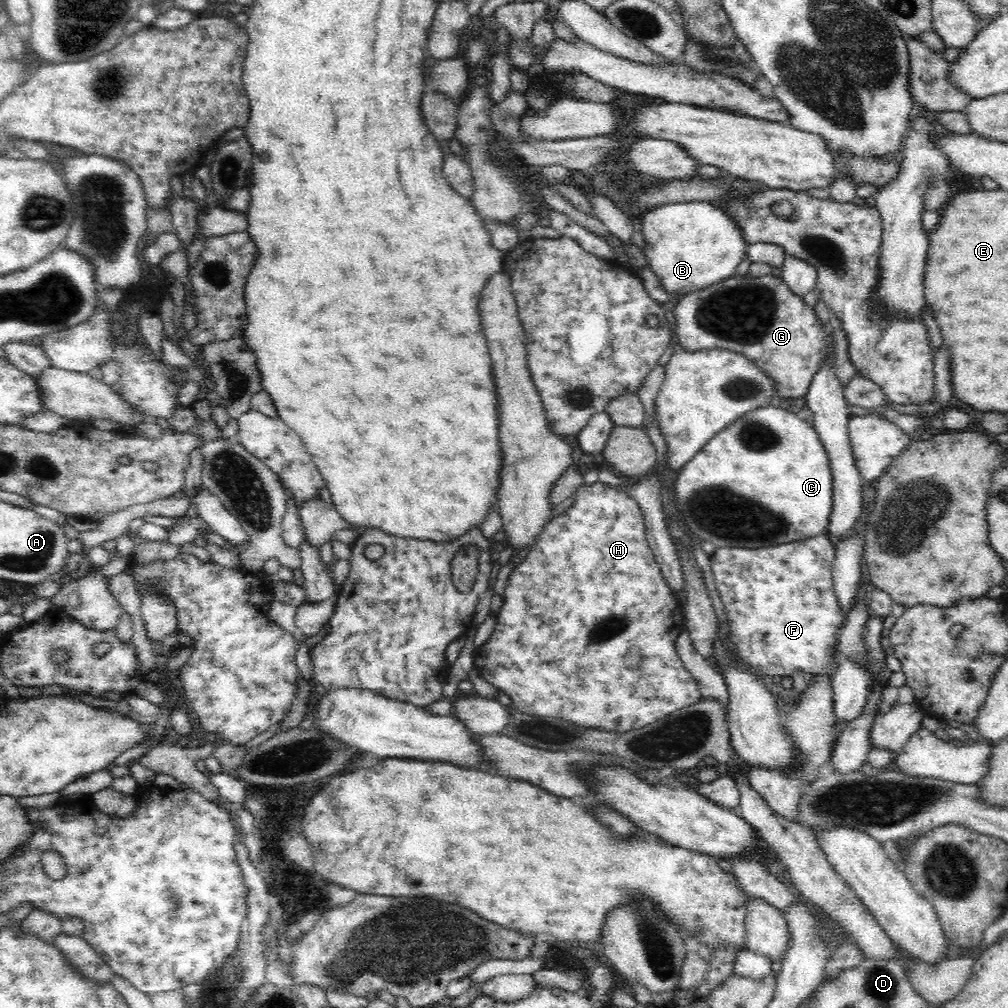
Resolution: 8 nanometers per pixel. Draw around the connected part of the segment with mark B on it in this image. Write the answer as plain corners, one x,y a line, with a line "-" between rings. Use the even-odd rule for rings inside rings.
708,201
668,203
648,210
642,226
637,241
648,259
648,267
660,279
664,290
672,295
672,304
675,295
694,293
698,289
709,288
712,284
718,284
734,276
747,252
748,244
744,240
740,227
722,206

